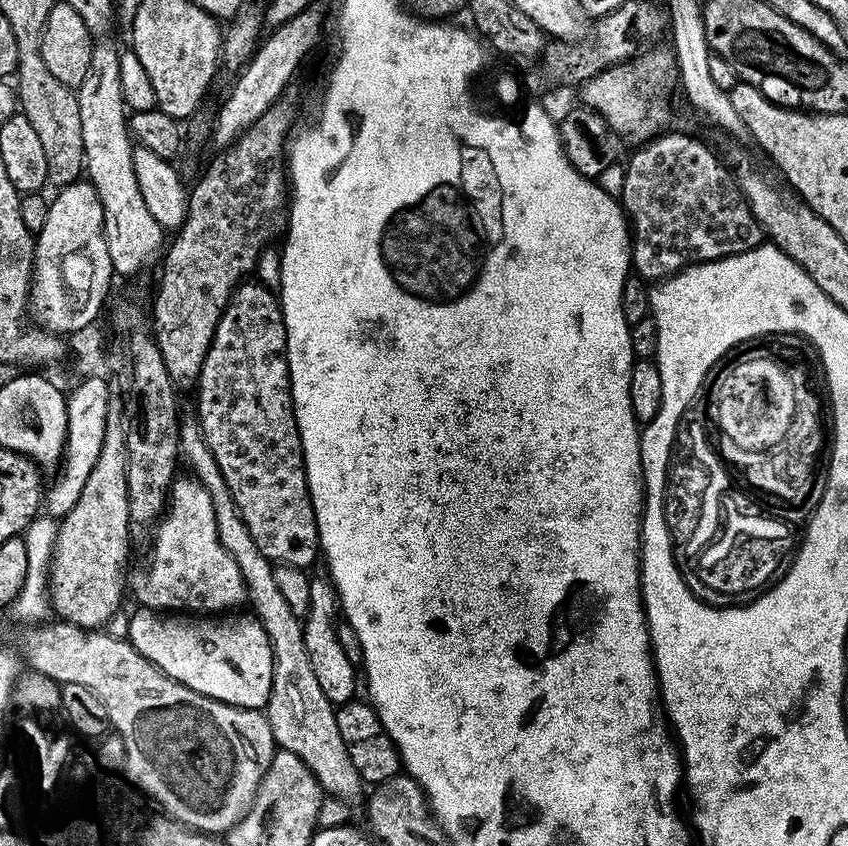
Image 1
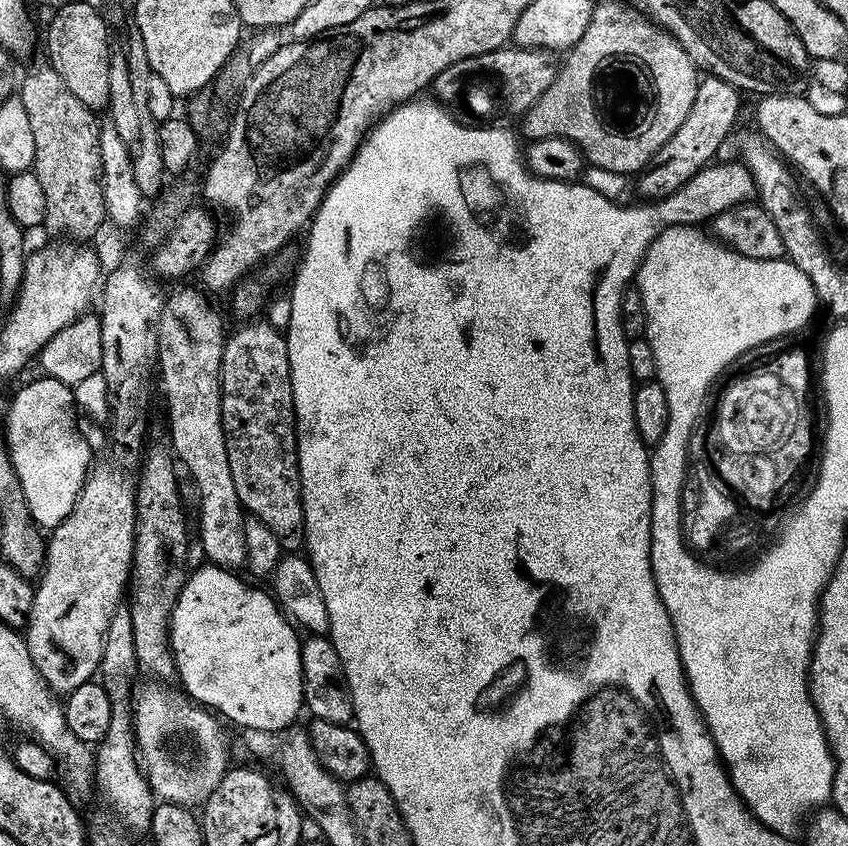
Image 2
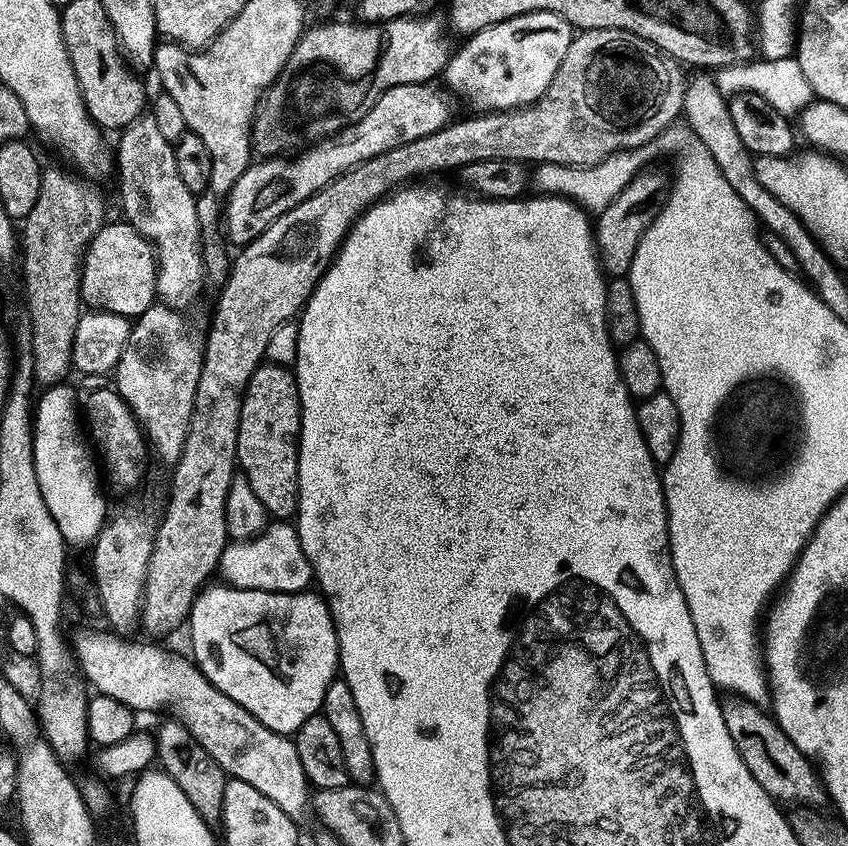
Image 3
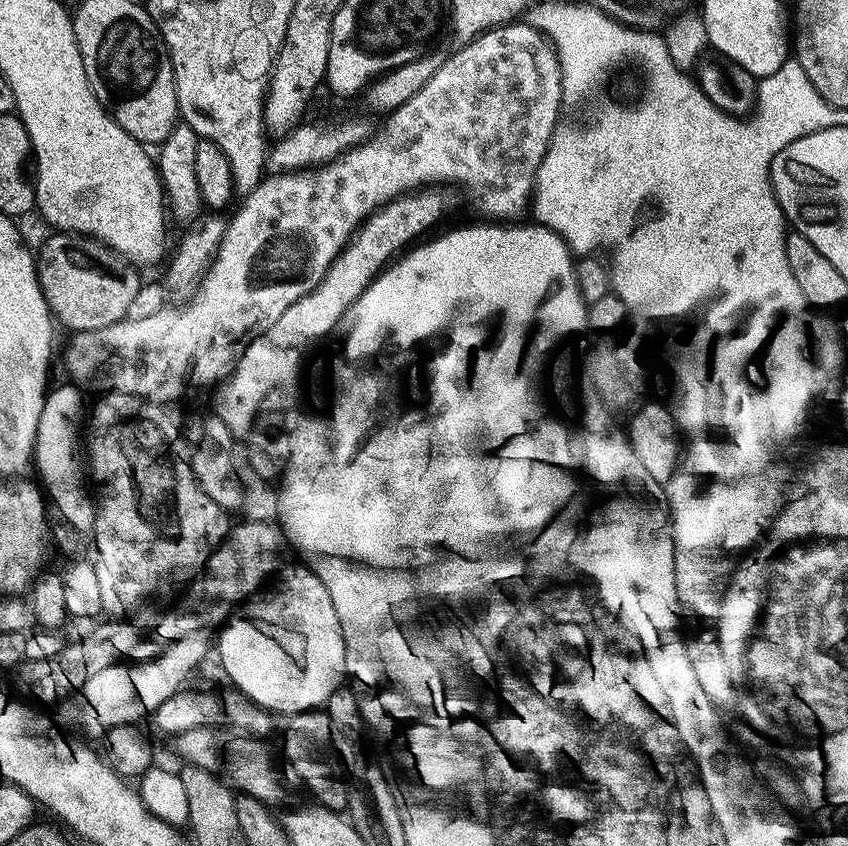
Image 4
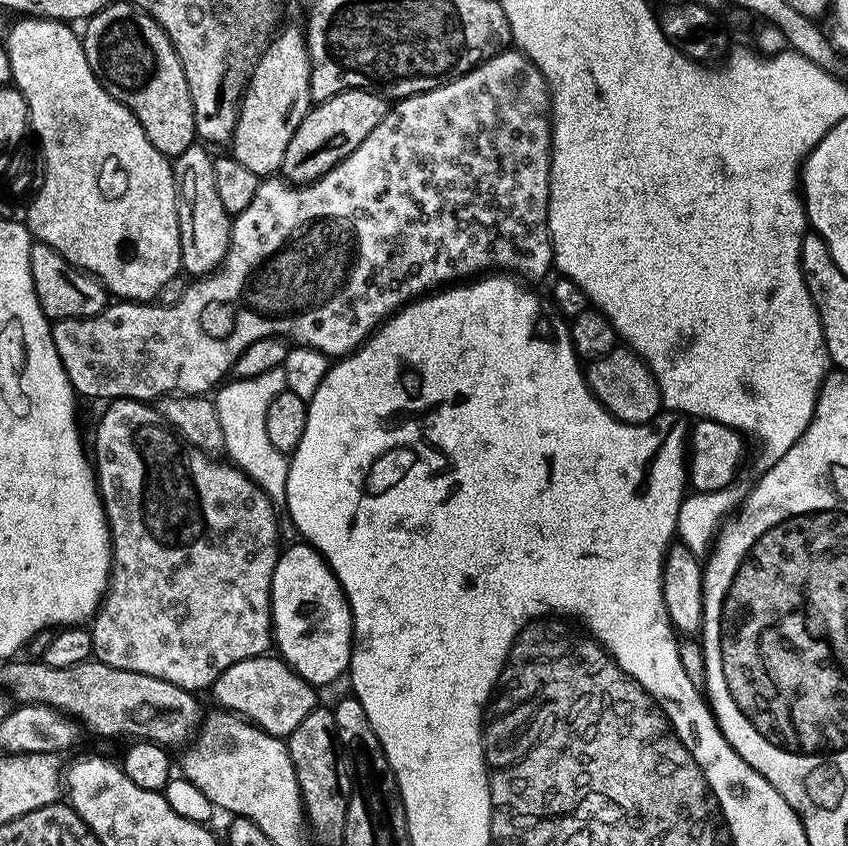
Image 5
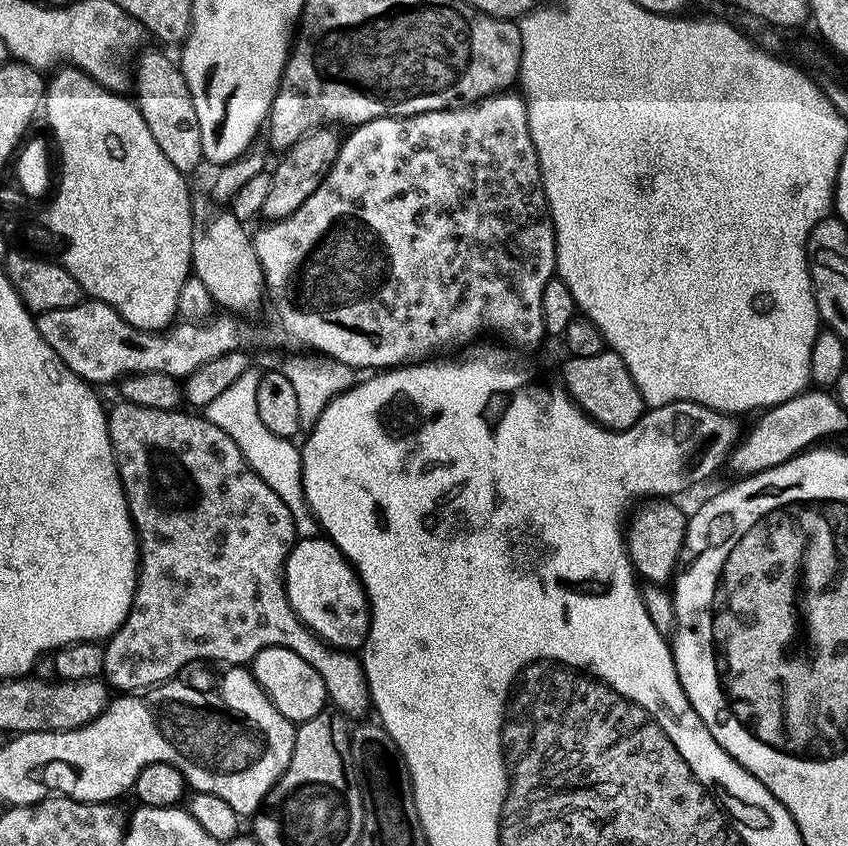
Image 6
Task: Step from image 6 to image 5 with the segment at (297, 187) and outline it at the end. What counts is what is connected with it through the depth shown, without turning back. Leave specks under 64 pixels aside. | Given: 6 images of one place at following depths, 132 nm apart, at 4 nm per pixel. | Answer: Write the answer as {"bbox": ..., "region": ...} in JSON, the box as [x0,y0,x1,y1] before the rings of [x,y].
{"bbox":[279,88,389,186],"region":[[[348,88],[345,92],[335,92],[329,100],[313,103],[298,130],[294,130],[290,146],[286,146],[286,158],[282,158],[279,175],[293,186],[313,184],[366,142],[370,130],[386,118],[389,107],[385,97],[368,88]]]}

